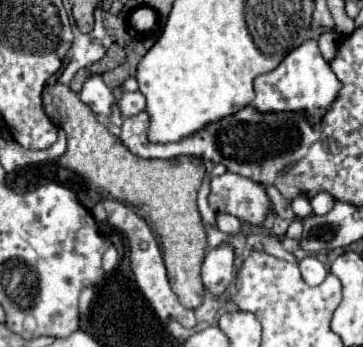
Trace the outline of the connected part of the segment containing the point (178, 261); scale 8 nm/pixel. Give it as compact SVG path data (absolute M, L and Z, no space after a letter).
M59 81L45 87L43 105L53 121L59 123L59 127L67 133L67 151L53 163L37 165L35 169L27 169L23 173L17 171L17 183L37 187L53 181L65 185L67 189L73 189L81 201L83 197L87 197L87 209L91 209L97 201L105 199L101 195L89 195L89 191L105 193L121 203L129 203L135 213L147 221L157 239L161 239L161 253L167 267L167 277L179 301L187 309L199 307L205 293L201 281L201 265L207 253L207 233L197 209L197 191L205 177L203 161L189 155L167 161L145 161L133 155L129 149L125 149L119 137L115 137L103 123L97 121L95 113L79 99L79 95L71 91L69 85L63 85Z

